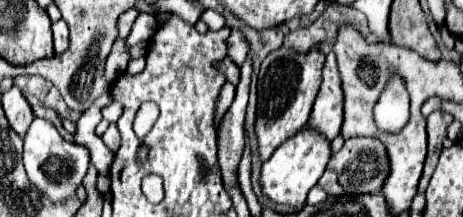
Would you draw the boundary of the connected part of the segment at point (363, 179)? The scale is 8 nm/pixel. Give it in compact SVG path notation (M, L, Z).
M352 137L346 139L342 149L330 157L324 175L320 177L318 185L328 195L360 195L360 193L378 193L382 183L388 175L388 157L384 145L374 137Z

